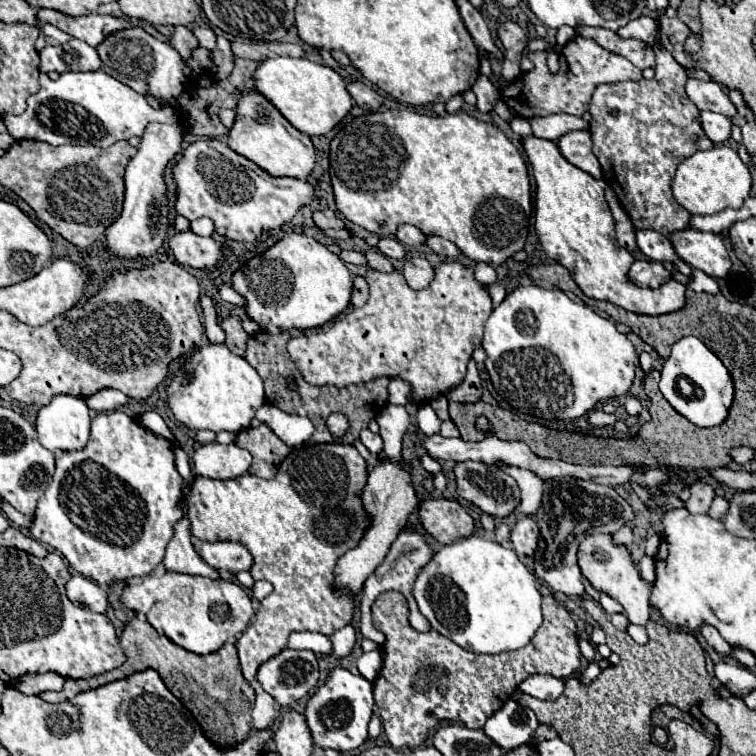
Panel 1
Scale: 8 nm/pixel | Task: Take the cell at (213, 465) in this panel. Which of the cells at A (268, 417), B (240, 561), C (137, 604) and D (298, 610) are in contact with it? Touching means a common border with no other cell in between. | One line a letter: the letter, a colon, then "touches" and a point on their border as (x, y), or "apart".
A: apart
B: apart
C: apart
D: touches (220, 479)

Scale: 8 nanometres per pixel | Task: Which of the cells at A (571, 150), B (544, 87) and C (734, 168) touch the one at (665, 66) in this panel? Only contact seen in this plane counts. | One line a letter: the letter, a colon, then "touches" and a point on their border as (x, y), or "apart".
A: touches (594, 153)
B: touches (610, 82)
C: touches (674, 176)

